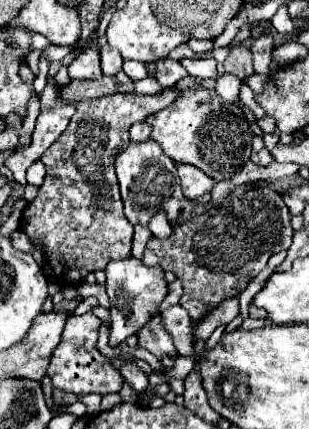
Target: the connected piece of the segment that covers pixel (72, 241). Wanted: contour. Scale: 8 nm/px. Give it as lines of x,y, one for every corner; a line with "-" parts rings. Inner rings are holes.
166,87
156,95
136,95
136,93
116,93
104,95
104,99
86,99
76,103
76,113
72,123
68,123
64,135
48,151
44,151
42,161
46,165
46,177
40,187
38,197
28,203
22,213
20,229
34,241
44,243
44,257
58,279
60,285
78,285
88,273
106,269
110,259
126,259
130,255
134,227
124,217
124,205
118,191
118,179
114,173
114,157
130,143
128,129
144,121
148,115
172,105
180,97
178,87

